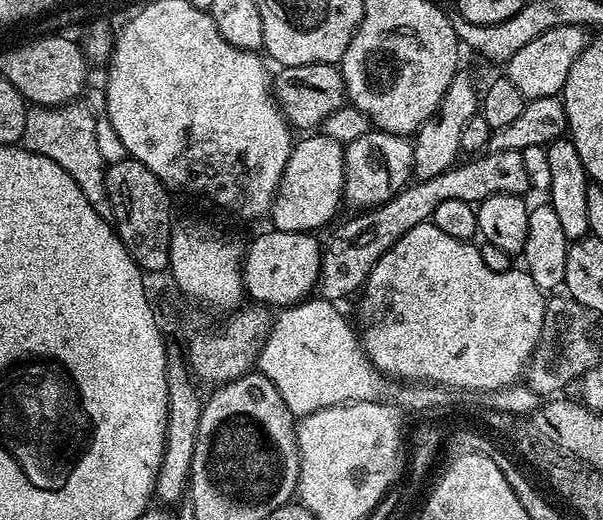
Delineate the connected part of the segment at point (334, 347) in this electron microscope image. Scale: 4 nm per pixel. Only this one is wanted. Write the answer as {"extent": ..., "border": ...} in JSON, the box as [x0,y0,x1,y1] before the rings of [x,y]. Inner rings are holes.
{"extent":[257,298,439,418],"border":[[[308,298],[282,309],[274,317],[271,333],[259,352],[257,368],[265,378],[269,378],[269,382],[273,382],[273,386],[277,386],[277,394],[281,394],[292,416],[302,418],[322,408],[350,404],[353,400],[376,400],[380,404],[394,404],[400,410],[419,414],[419,404],[439,400],[439,396],[423,392],[423,382],[404,386],[387,379],[367,357],[358,331],[352,321],[350,324],[339,313],[339,308],[338,303],[330,300]]]}

